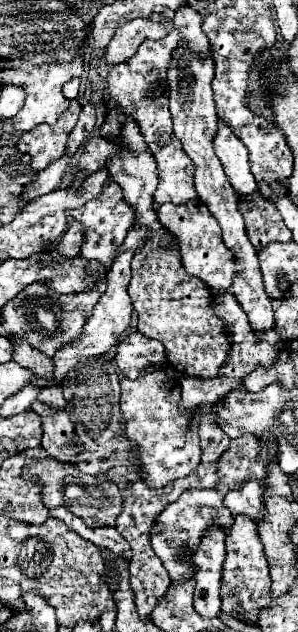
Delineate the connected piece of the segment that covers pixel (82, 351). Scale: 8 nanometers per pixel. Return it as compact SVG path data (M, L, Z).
M124 252L116 258L116 262L112 264L112 268L106 274L106 292L102 294L102 298L98 300L98 304L94 306L94 312L90 316L90 320L86 322L82 336L76 338L74 342L62 346L58 350L58 354L54 354L54 382L62 382L62 378L66 378L68 370L72 366L76 366L82 358L90 358L96 354L106 354L112 346L116 346L116 342L126 334L126 330L130 328L130 318L132 318L132 300L128 296L128 284L130 284L130 262L132 262L132 252Z

